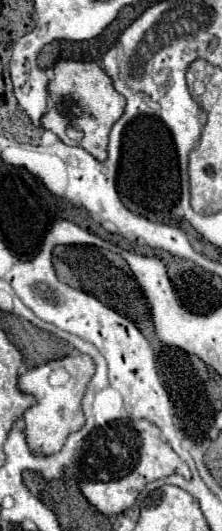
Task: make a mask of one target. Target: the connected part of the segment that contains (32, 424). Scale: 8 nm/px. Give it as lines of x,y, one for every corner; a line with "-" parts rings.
76,355
76,357
64,357
58,361
50,361
34,369
28,369
18,379
18,389
36,399
36,403
24,413
24,421
26,421
24,435
34,455
58,453
66,437
84,425
82,421
84,413
82,413
80,401
92,375
94,375
94,361
88,355

